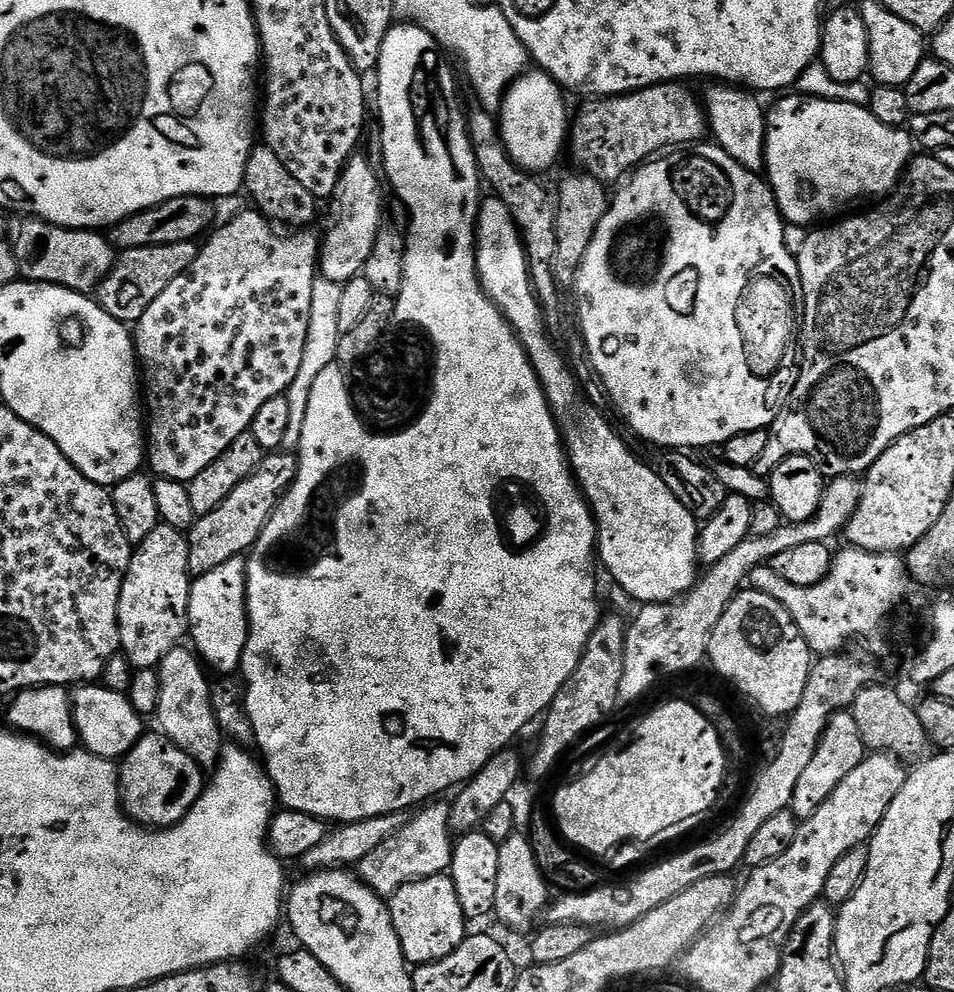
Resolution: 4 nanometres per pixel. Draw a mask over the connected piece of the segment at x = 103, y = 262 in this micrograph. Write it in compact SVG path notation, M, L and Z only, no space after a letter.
M28 218L20 228L20 233L14 236L14 249L20 264L20 276L37 284L57 284L60 288L68 288L71 292L91 293L104 280L104 275L110 271L116 262L117 253L107 235L96 230L82 228L60 228L57 224L48 224L44 220Z

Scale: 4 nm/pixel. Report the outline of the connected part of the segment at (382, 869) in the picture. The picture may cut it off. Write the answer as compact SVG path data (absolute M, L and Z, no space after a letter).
M428 802L409 815L408 821L393 836L386 838L358 866L360 880L381 898L390 898L401 884L431 876L445 875L452 866L454 836L448 826L449 805Z

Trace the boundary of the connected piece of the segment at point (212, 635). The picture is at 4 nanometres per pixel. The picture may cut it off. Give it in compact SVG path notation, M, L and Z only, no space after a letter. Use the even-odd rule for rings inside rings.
M244 556L230 558L222 566L192 580L188 603L188 630L191 647L213 673L232 674L242 662L248 641L248 562Z

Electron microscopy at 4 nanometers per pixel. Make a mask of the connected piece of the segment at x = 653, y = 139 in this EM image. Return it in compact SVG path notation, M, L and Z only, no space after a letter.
M665 82L649 88L640 88L637 92L628 92L624 96L601 96L581 103L584 105L581 106L580 113L577 116L575 113L570 124L570 152L572 148L575 167L601 182L620 179L623 181L629 173L657 154L703 141L710 132L706 108L701 97L699 100L688 86L684 82Z

